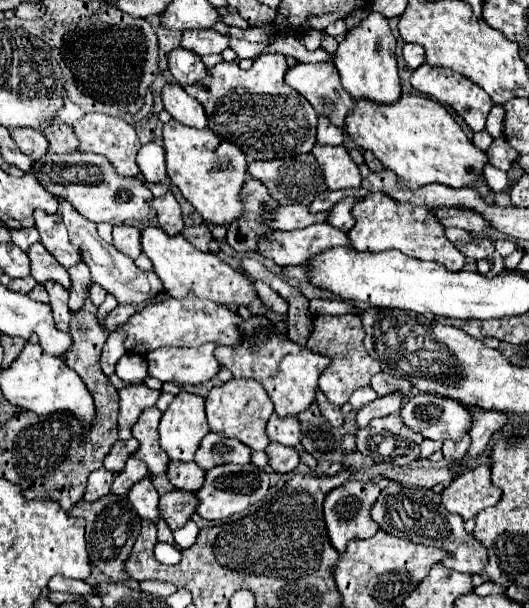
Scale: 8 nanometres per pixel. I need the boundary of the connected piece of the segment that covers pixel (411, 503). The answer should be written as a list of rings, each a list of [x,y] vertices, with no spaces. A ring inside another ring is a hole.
[[[399,482],[389,484],[387,488],[381,490],[381,496],[377,498],[375,506],[371,508],[371,518],[381,526],[391,536],[411,540],[415,544],[423,546],[441,546],[445,548],[451,556],[445,558],[441,564],[445,568],[465,572],[465,574],[483,574],[485,564],[487,564],[487,552],[485,548],[465,532],[463,528],[463,518],[457,514],[451,514],[443,508],[443,504],[435,504],[423,488],[415,486],[403,486]]]

